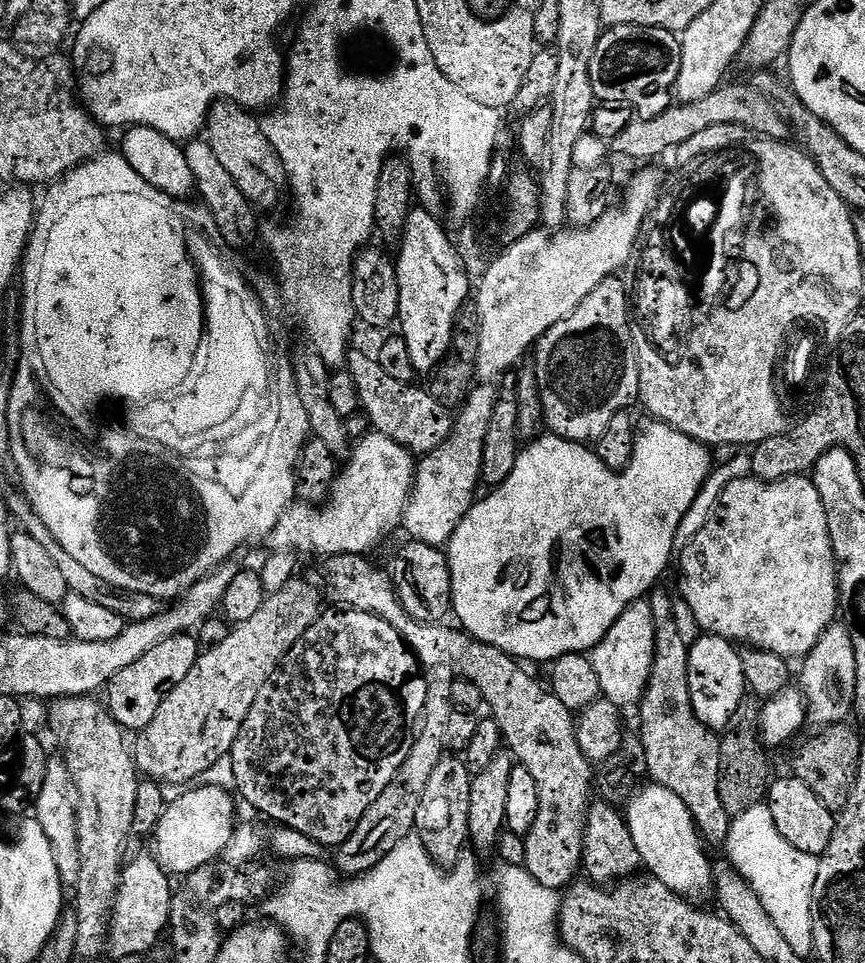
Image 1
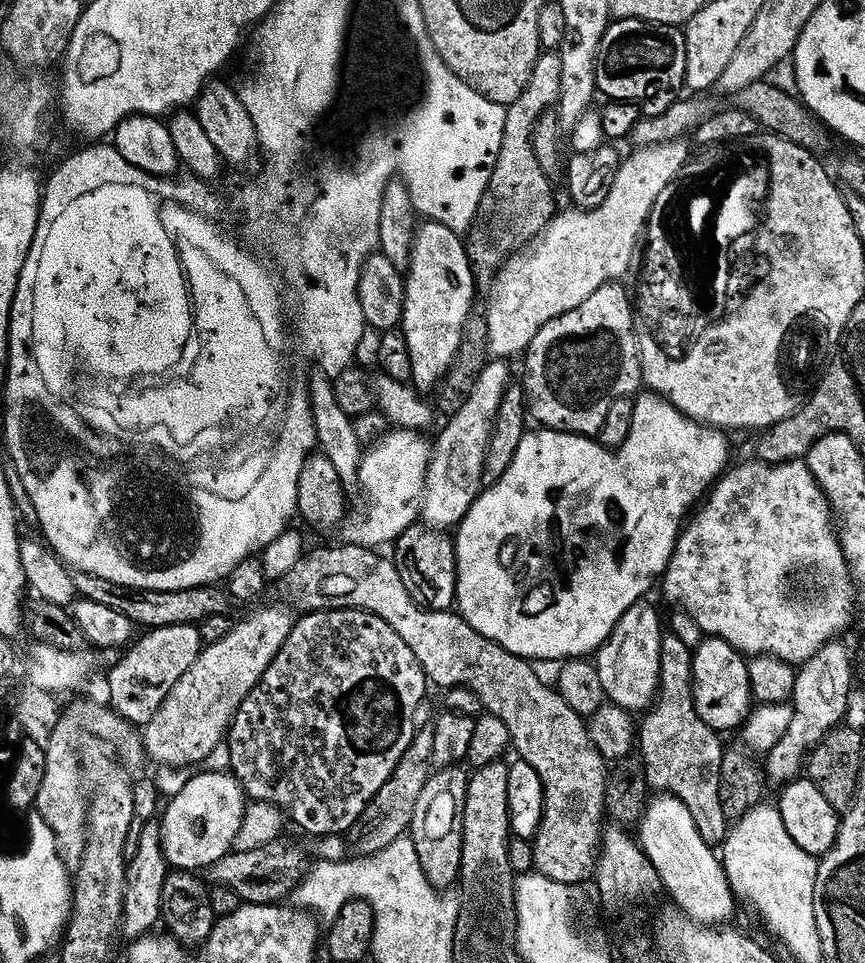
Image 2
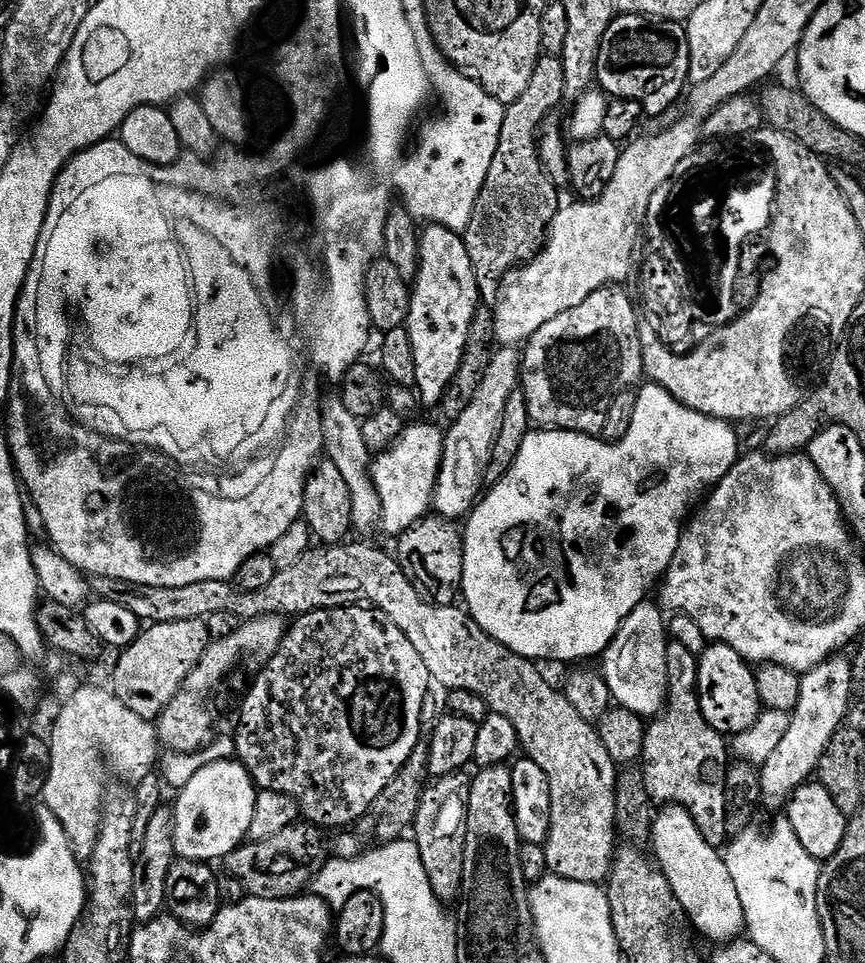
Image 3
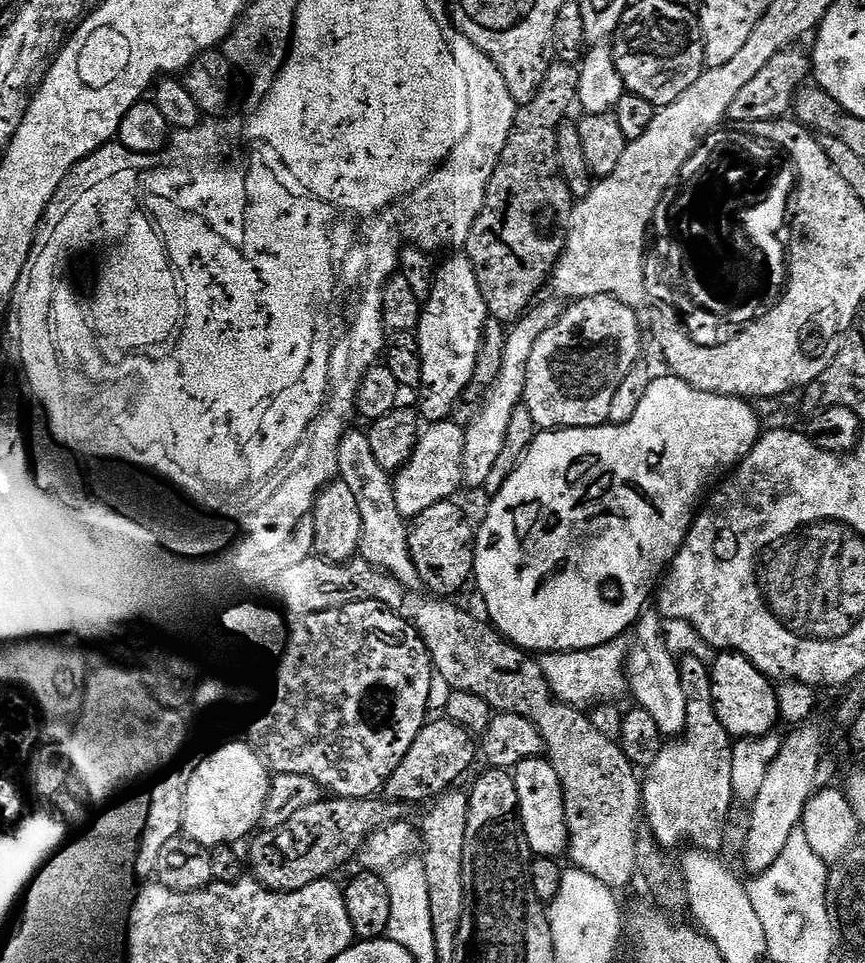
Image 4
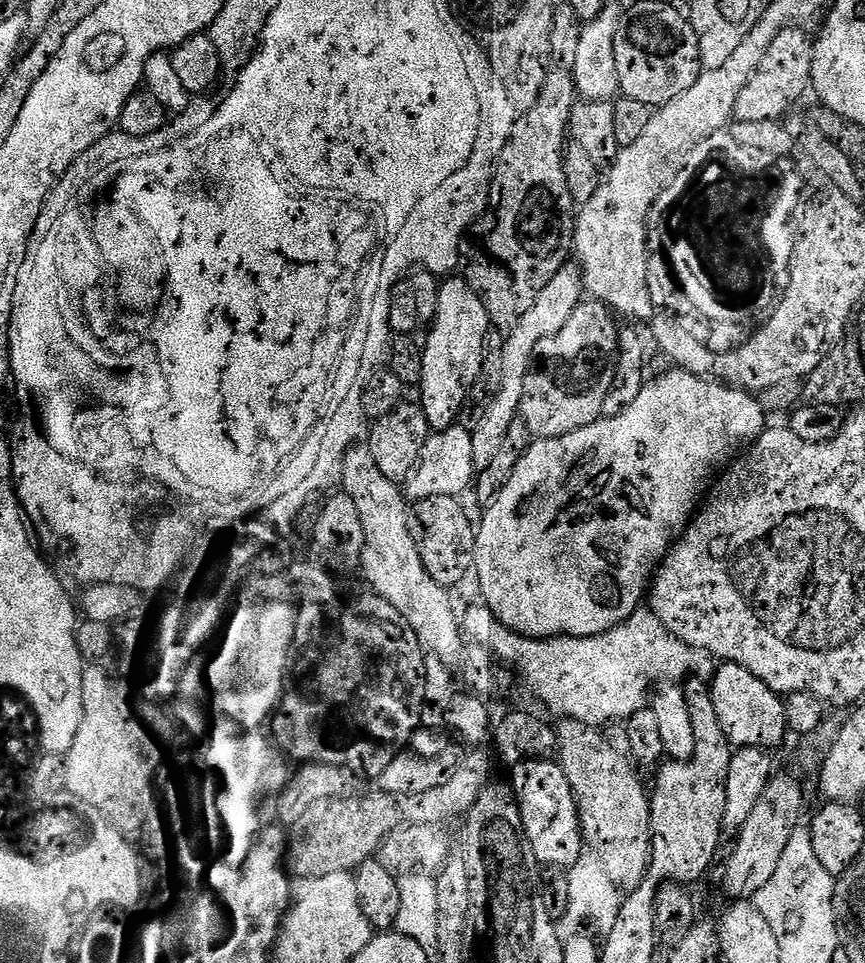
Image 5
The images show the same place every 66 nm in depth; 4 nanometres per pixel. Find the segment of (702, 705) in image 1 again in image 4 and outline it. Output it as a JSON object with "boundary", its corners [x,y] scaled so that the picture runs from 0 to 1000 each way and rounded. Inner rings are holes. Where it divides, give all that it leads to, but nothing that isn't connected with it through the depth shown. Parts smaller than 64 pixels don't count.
{"boundary":[[[832,679],[828,691],[822,691],[823,727],[828,730],[825,744],[850,766],[873,766],[889,763],[902,748],[902,734],[897,728],[897,714],[894,707],[871,692],[860,681]]]}

